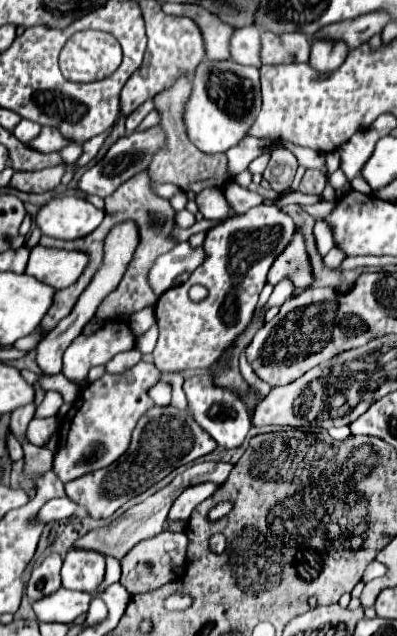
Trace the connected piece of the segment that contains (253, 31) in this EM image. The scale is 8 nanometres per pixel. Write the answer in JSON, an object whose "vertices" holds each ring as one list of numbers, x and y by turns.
{"vertices":[[244,26,234,32,234,40,230,42,232,60,244,66,260,68,260,30,256,26]]}

